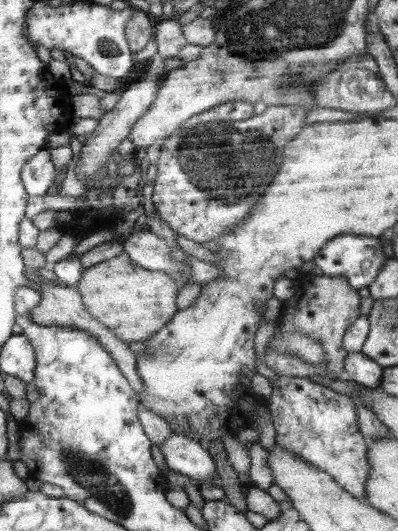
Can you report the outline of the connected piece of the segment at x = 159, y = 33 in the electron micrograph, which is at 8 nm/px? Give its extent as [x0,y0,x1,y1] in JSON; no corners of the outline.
[153,17,188,58]

